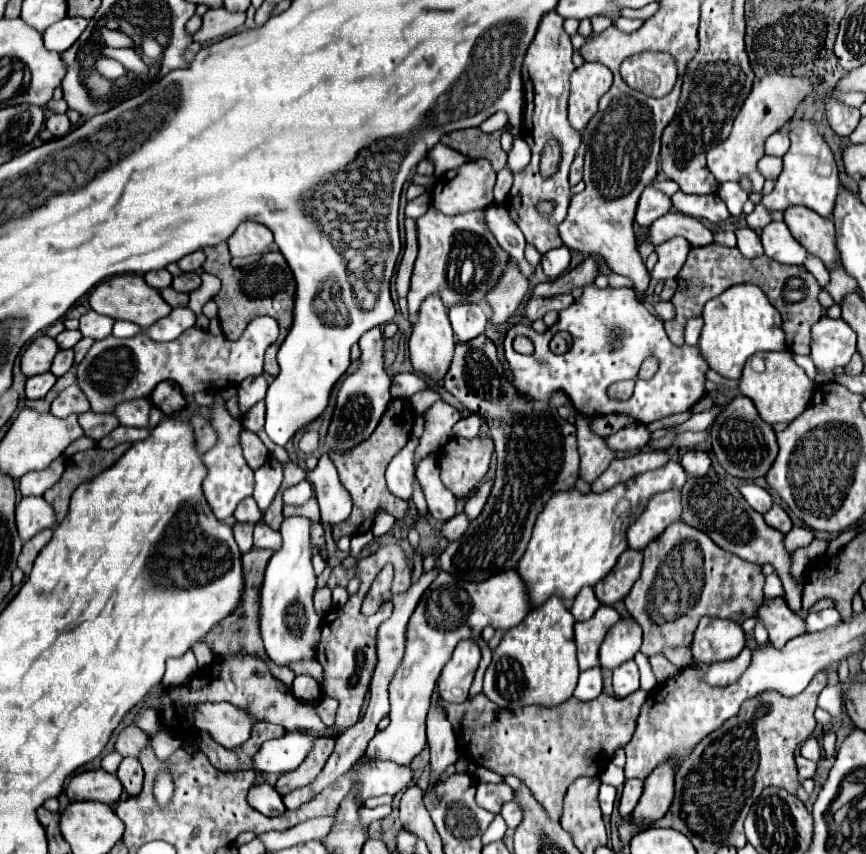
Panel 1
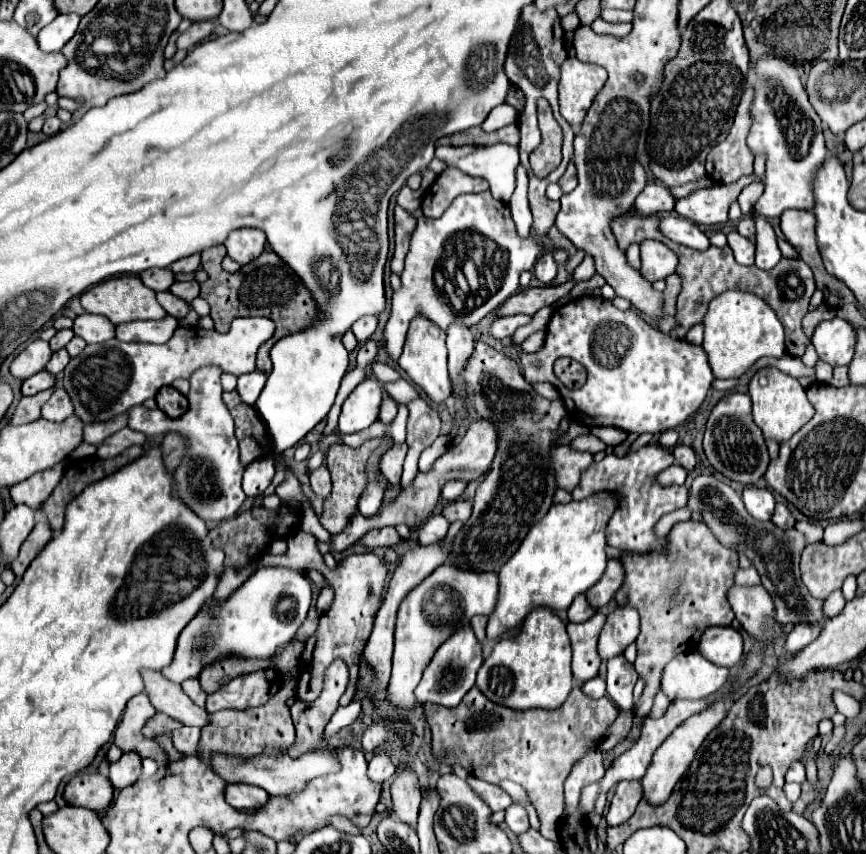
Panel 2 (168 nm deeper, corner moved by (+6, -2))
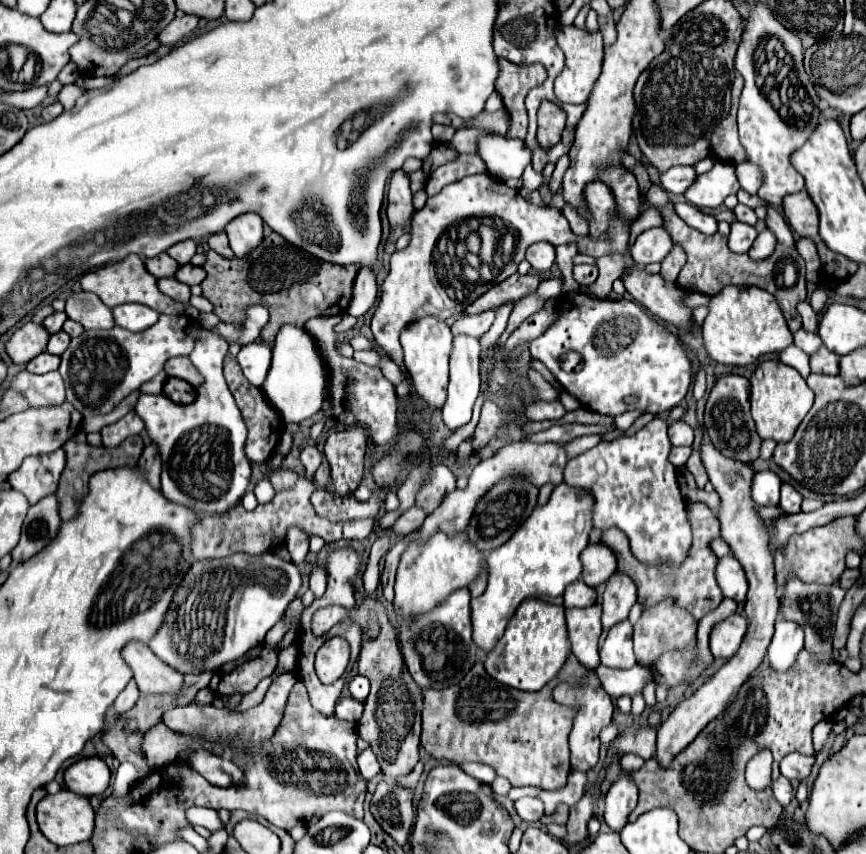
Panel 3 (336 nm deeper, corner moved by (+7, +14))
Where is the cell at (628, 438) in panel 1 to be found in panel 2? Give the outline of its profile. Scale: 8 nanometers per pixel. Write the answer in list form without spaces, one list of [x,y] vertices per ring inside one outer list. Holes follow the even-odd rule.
[[[587,434],[587,436],[577,436],[575,440],[571,440],[571,448],[579,450],[579,452],[591,452],[591,454],[595,454],[595,452],[605,450],[607,444],[601,442],[597,436]]]

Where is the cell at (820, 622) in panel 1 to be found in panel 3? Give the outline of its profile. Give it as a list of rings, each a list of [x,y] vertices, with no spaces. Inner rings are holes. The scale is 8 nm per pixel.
[[[778,620],[772,644],[768,648],[770,668],[786,670],[796,662],[798,652],[804,648],[804,632],[800,624],[790,620]]]

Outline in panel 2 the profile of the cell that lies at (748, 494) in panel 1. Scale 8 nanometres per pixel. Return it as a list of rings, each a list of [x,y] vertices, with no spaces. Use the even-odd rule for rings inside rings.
[[[749,486],[743,490],[743,504],[747,508],[747,512],[755,518],[755,520],[771,520],[773,510],[775,510],[775,496],[771,490],[767,488],[757,488],[757,486]]]

